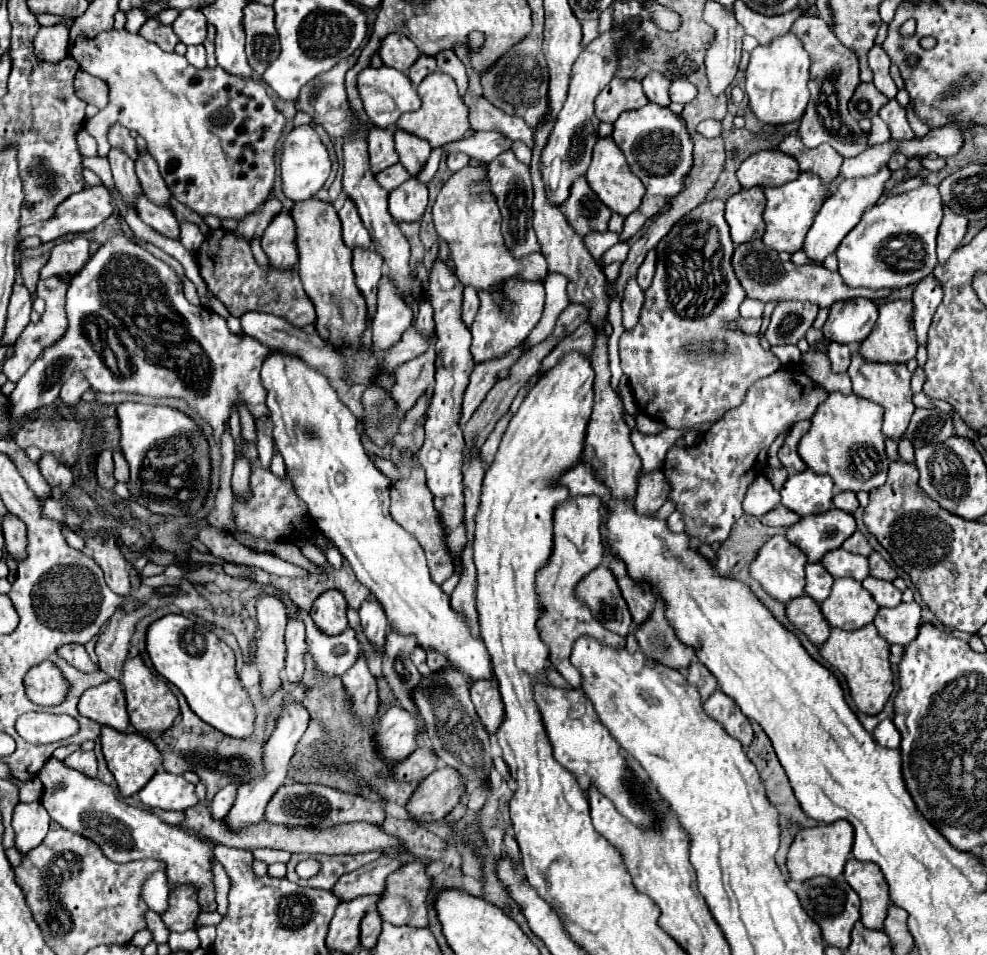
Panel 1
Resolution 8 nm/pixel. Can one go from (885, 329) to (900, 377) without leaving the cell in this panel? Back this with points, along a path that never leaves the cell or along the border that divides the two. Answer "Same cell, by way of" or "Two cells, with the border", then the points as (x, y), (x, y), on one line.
Two cells, with the border (856, 348), (858, 352), (867, 361), (905, 364)

